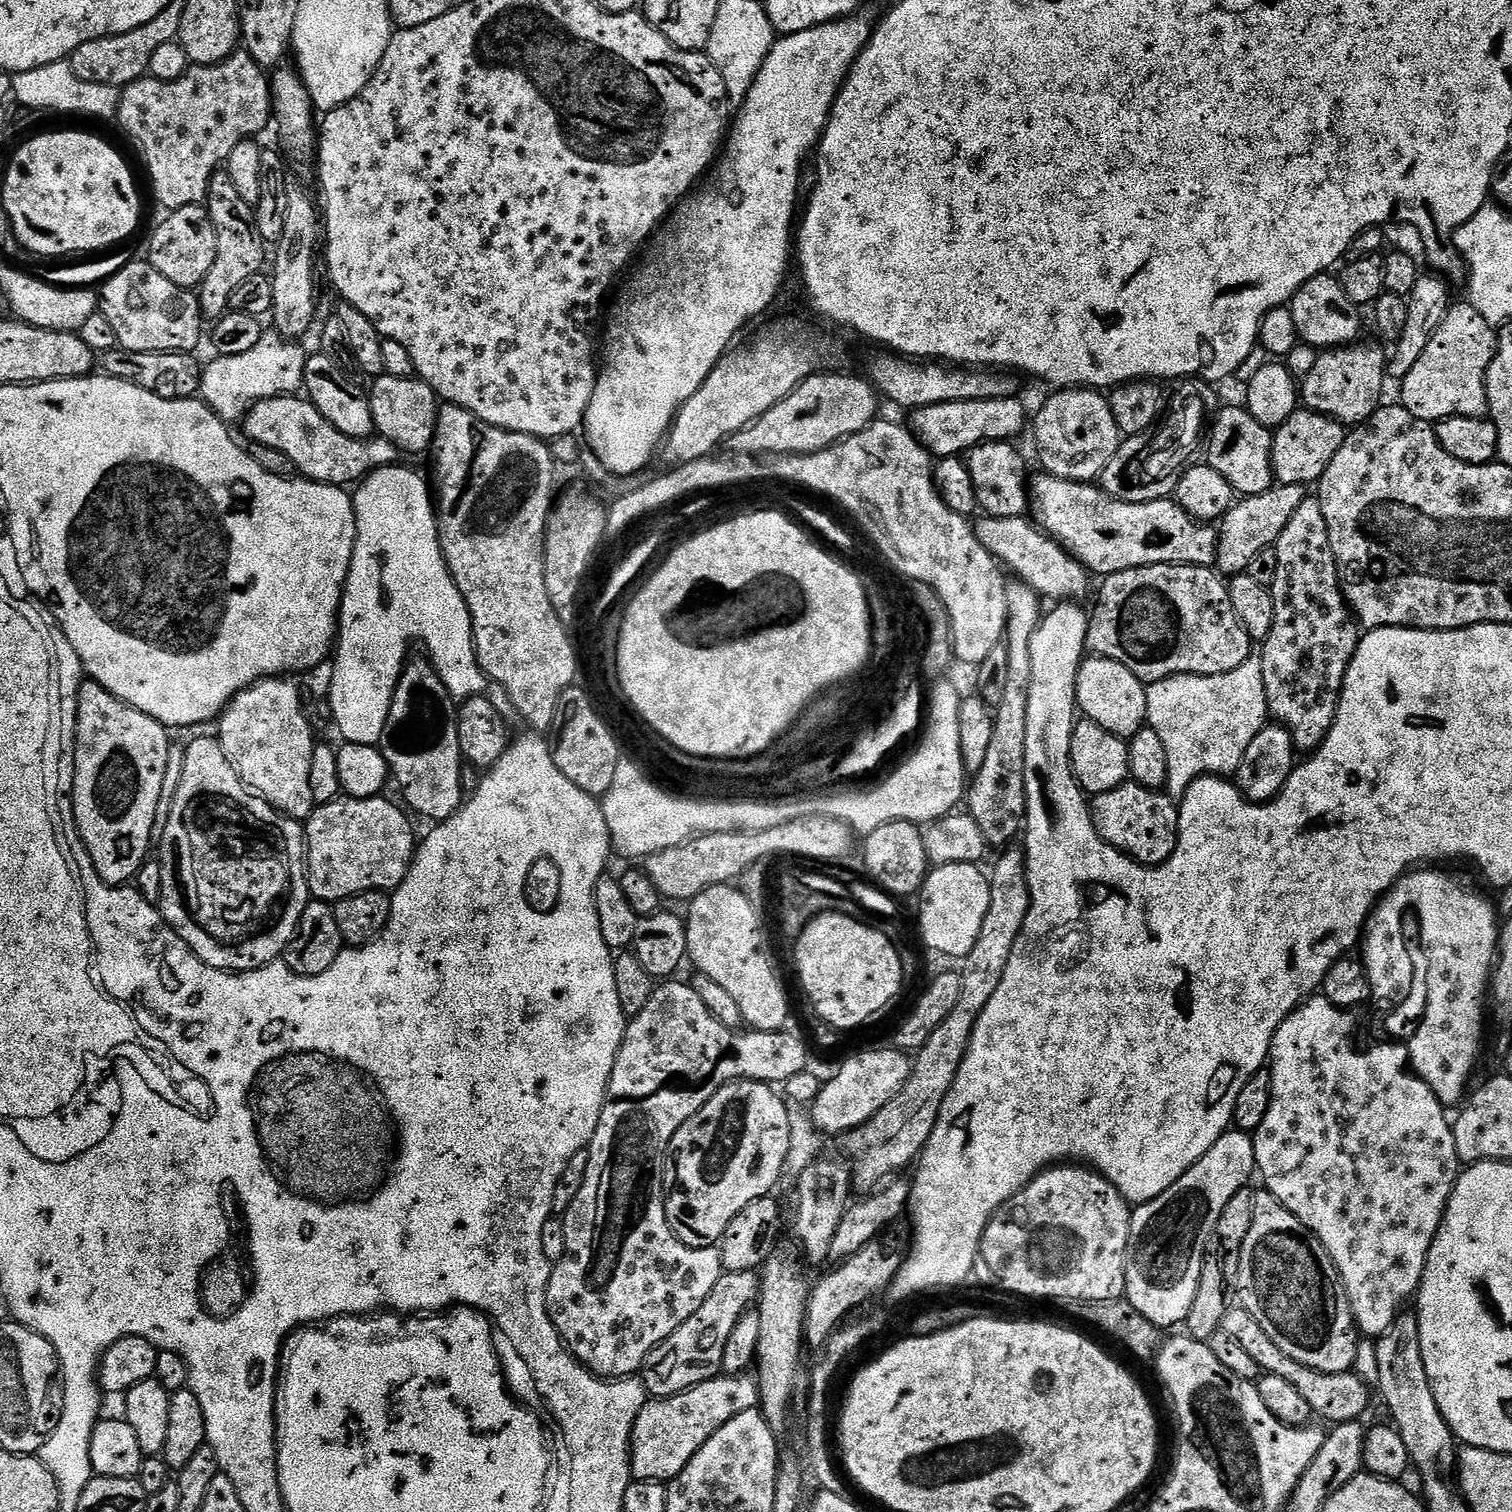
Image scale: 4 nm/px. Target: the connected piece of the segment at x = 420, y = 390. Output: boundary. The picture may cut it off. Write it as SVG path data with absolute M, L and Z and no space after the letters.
M387 374L375 377L371 381L372 388L367 389L368 401L370 402L370 414L374 418L376 432L385 440L391 442L401 453L424 452L436 443L436 423L440 413L440 404L436 391L425 380L419 378L394 378Z

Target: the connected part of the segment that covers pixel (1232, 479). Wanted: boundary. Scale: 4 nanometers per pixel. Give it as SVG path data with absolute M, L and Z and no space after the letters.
M1221 407L1215 413L1211 421L1212 433L1207 433L1206 444L1208 440L1208 456L1206 462L1226 482L1230 482L1233 493L1237 497L1257 496L1266 494L1274 486L1274 477L1272 474L1272 437L1273 429L1262 426L1258 418L1249 414L1247 407L1240 408Z

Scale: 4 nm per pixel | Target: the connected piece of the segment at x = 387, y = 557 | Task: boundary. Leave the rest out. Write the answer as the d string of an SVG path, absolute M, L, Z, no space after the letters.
M400 467L376 469L364 477L355 489L357 492L354 492L356 545L348 580L344 583L344 596L340 599L338 639L334 645L336 665L332 668L332 685L328 688L328 708L340 731L339 739L346 744L379 745L409 655L408 640L421 640L428 647L427 659L449 690L456 690L459 684L465 684L468 696L484 695L499 712L508 714L513 711L506 690L493 684L480 668L470 610L440 549L440 532L436 529L434 496L429 481L427 484L418 473Z

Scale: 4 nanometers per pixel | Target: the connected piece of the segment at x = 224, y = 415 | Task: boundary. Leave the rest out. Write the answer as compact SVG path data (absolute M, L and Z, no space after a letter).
M266 330L258 344L243 354L215 357L201 371L200 396L205 404L227 423L241 421L258 401L295 395L303 389L308 350L301 343L287 341L280 333Z

